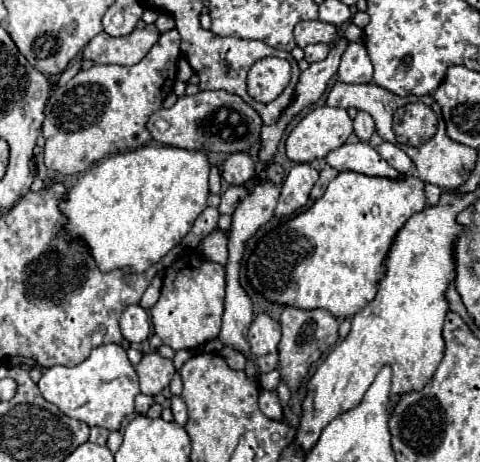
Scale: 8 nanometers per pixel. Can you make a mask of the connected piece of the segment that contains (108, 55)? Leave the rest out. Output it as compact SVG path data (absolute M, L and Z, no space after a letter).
M147 25L145 29L135 29L127 37L109 37L107 33L95 35L83 49L83 59L95 65L135 65L159 39L159 29Z

